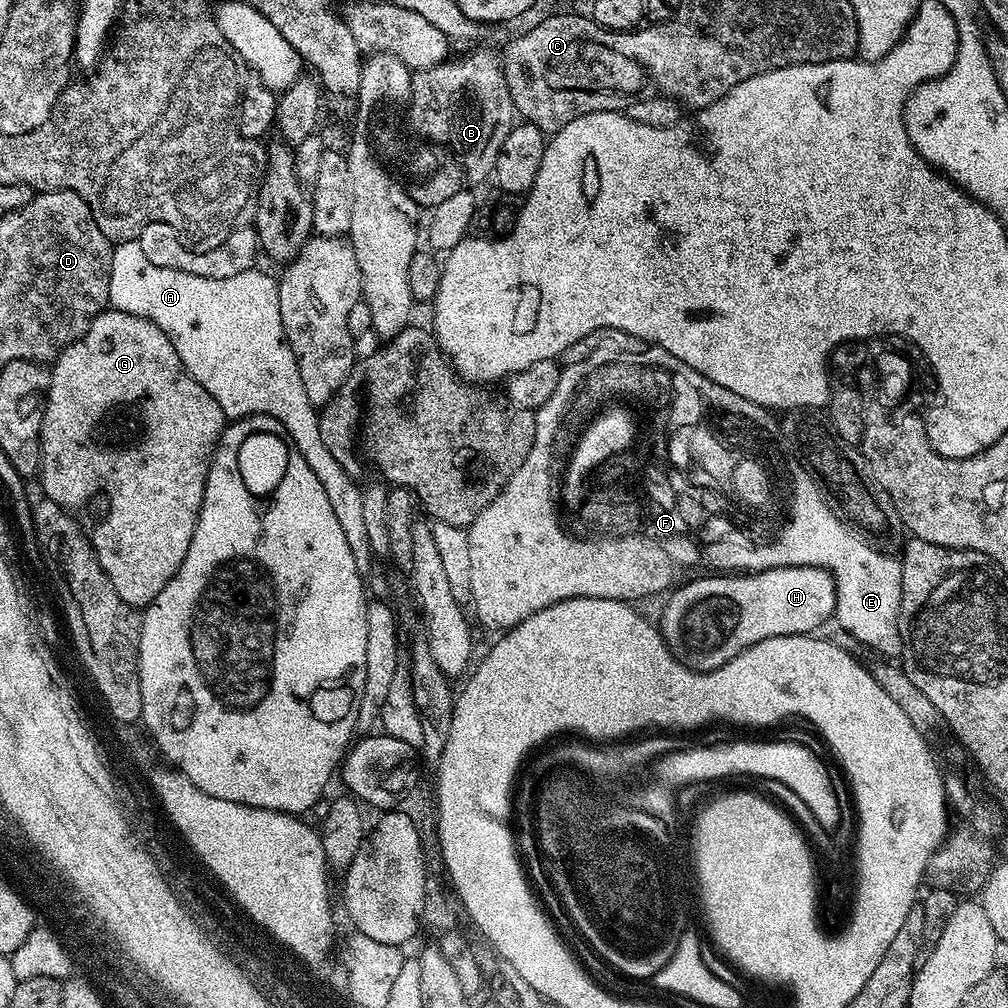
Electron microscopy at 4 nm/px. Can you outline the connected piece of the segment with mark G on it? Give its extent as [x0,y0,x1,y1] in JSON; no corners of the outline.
[38,310,226,610]

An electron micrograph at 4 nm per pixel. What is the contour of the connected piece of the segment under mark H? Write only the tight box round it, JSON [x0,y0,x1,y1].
[664,564,836,672]

